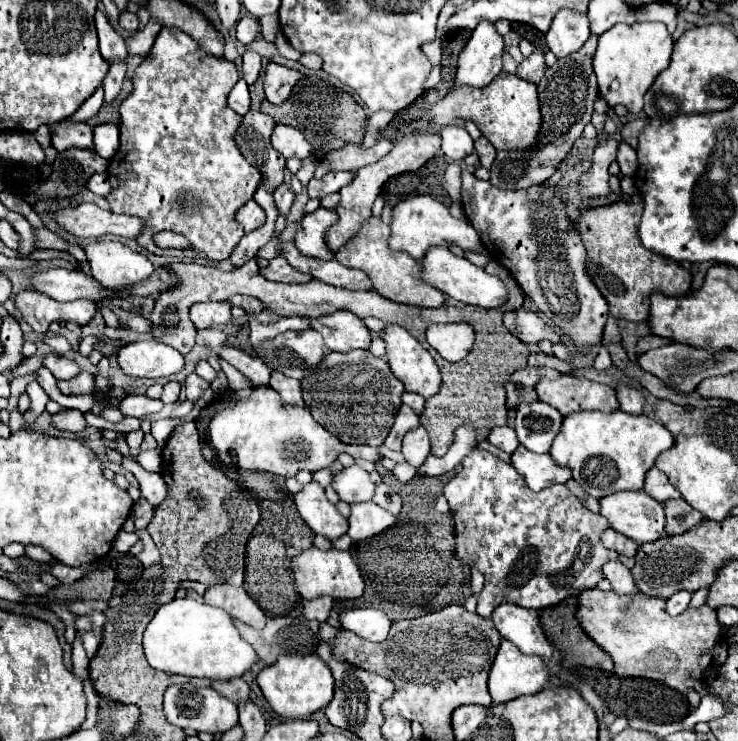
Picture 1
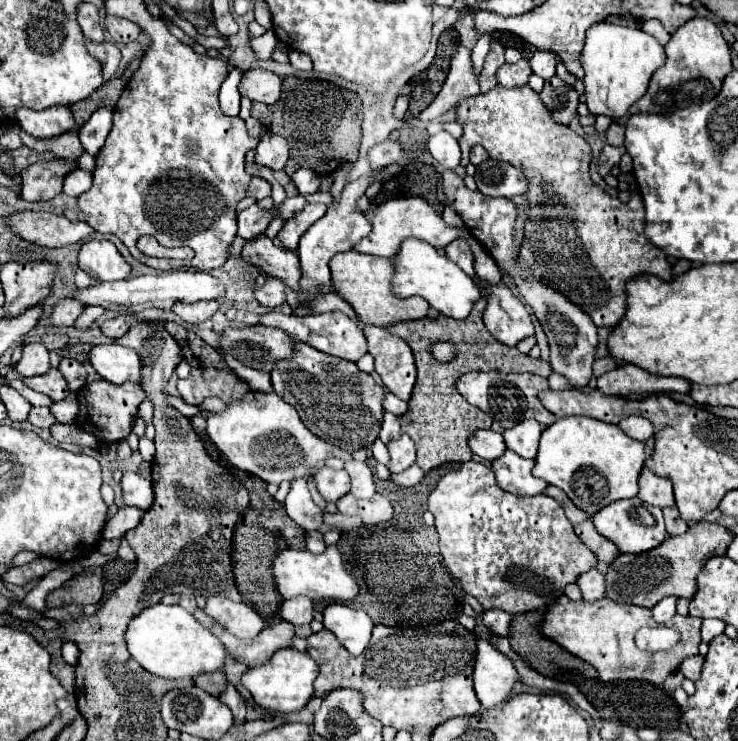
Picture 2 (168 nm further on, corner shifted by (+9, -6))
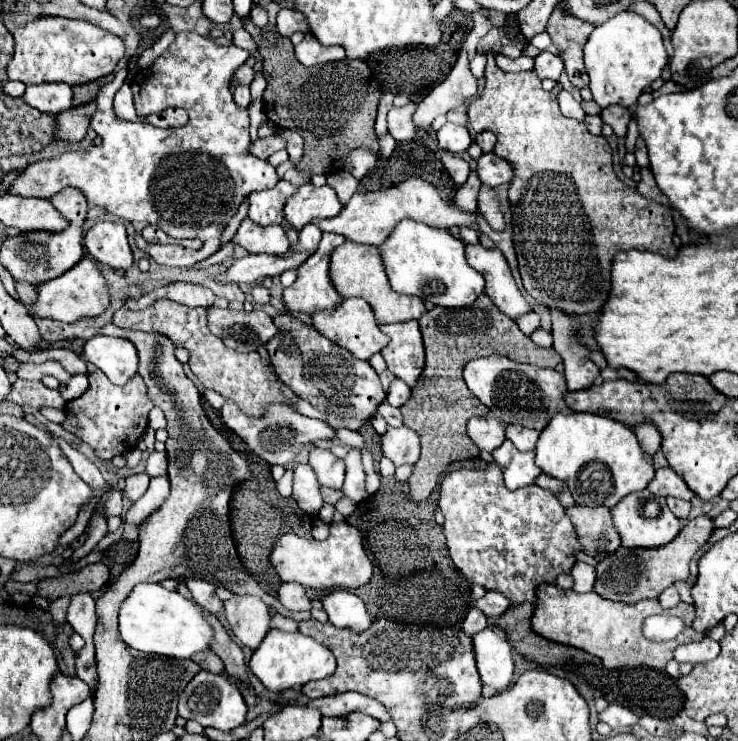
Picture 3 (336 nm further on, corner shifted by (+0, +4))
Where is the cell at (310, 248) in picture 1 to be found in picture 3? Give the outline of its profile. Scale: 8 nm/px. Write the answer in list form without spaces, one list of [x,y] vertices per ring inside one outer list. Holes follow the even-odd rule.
[[[301,184],[297,192],[285,204],[285,220],[295,228],[301,230],[313,218],[333,218],[341,212],[341,202],[337,200],[331,186],[313,186]]]

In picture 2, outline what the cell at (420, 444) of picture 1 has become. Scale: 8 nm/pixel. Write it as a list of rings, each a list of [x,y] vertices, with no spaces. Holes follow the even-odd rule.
[[[402,434],[398,440],[388,442],[388,452],[390,452],[390,470],[392,472],[404,472],[416,460],[416,448],[408,434]]]

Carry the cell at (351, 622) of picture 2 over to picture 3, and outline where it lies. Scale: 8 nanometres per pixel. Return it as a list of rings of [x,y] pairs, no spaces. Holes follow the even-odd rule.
[[[333,590],[321,596],[323,610],[329,614],[329,622],[337,628],[349,628],[353,632],[363,632],[371,624],[371,616],[359,596],[349,590]]]

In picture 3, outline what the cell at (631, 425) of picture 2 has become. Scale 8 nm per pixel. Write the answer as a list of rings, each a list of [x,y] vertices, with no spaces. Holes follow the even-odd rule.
[[[643,422],[635,428],[635,434],[637,434],[637,440],[639,440],[643,452],[653,458],[661,446],[661,434],[657,432],[657,428],[651,422]]]

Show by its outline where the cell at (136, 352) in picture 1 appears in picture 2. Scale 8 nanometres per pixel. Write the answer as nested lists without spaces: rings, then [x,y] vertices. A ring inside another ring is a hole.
[[[100,344],[90,350],[90,364],[96,372],[112,382],[138,382],[142,374],[142,358],[134,348],[124,348],[120,344]]]

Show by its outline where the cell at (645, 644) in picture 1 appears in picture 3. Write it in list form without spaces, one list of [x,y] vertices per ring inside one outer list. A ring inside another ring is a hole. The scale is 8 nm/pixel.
[[[541,584],[541,588],[537,588],[537,602],[535,602],[535,612],[531,616],[531,628],[533,628],[533,632],[537,632],[539,636],[543,636],[547,640],[575,646],[575,648],[581,648],[581,650],[601,658],[603,666],[609,670],[623,668],[623,666],[631,666],[631,668],[649,666],[655,670],[663,670],[665,664],[673,658],[673,650],[677,646],[703,640],[703,636],[693,632],[693,628],[691,628],[693,618],[695,618],[695,608],[685,602],[679,602],[675,608],[665,612],[657,600],[641,600],[637,604],[621,604],[621,602],[605,600],[605,598],[597,596],[595,592],[577,594],[573,590],[561,590],[555,584]],[[653,614],[677,616],[685,622],[685,630],[673,640],[649,642],[643,636],[641,626],[643,626],[643,620]]]

